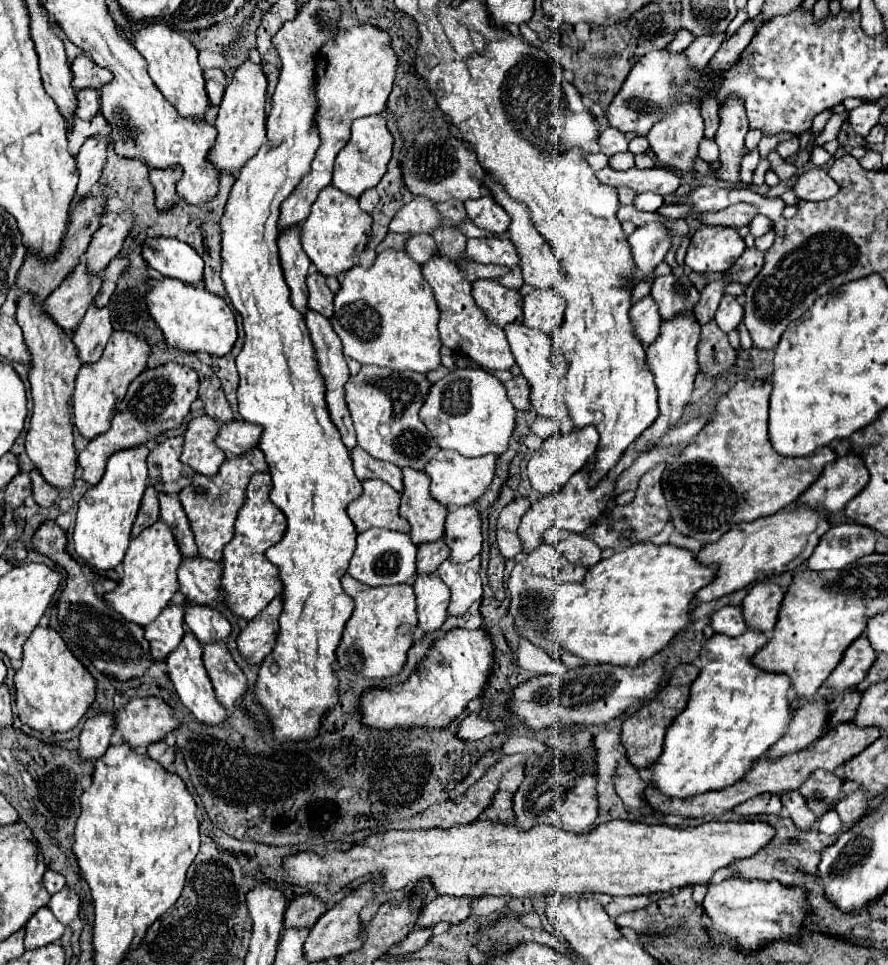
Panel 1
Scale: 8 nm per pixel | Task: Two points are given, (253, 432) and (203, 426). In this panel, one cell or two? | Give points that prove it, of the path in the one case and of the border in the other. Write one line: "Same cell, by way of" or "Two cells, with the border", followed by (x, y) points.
Two cells, with the border (220, 424), (221, 430), (216, 442), (219, 444), (219, 447), (221, 447), (221, 449), (224, 449), (229, 454), (229, 457)

